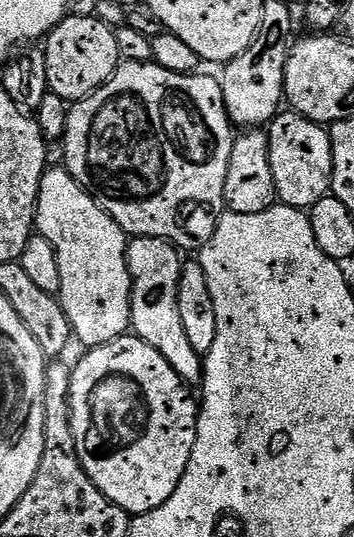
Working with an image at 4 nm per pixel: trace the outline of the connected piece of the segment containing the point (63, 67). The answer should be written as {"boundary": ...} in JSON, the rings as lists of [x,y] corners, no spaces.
{"boundary":[[[63,17],[62,22],[45,38],[44,48],[48,90],[68,103],[82,101],[92,95],[117,71],[120,64],[114,29],[94,17]]]}

